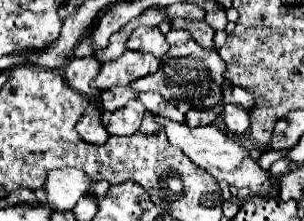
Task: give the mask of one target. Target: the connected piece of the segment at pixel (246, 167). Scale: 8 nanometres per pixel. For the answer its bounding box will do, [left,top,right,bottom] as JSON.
[156,118,272,196]

